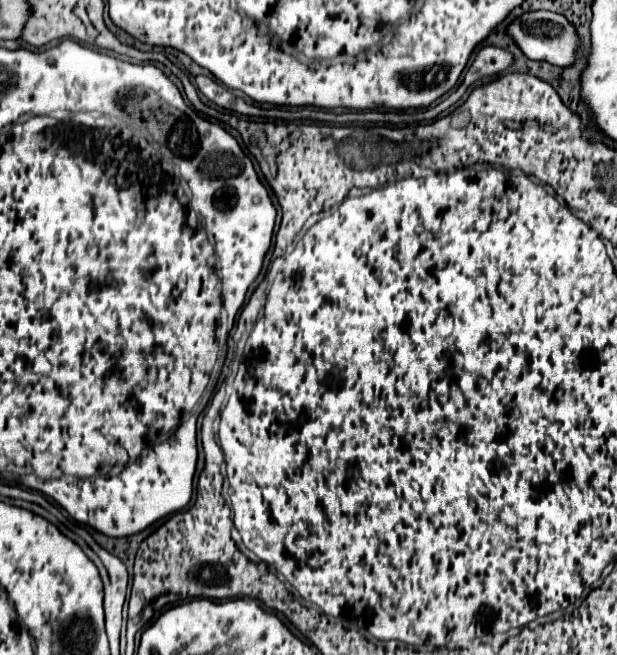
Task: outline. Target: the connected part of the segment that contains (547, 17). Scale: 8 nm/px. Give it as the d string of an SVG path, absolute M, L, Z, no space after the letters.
M526 12L522 18L510 24L508 32L516 40L516 44L522 48L522 52L530 60L542 60L560 68L568 68L576 62L578 50L580 50L580 36L572 22L566 20L566 16L556 12Z

